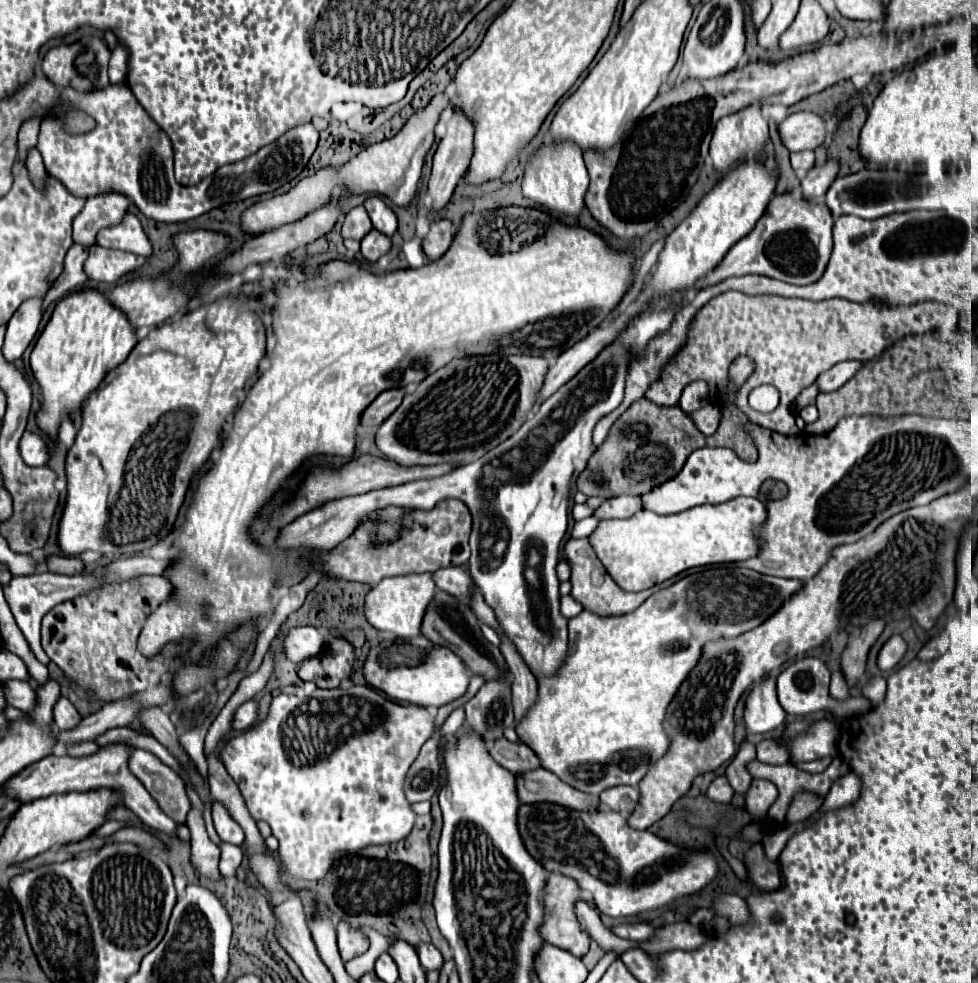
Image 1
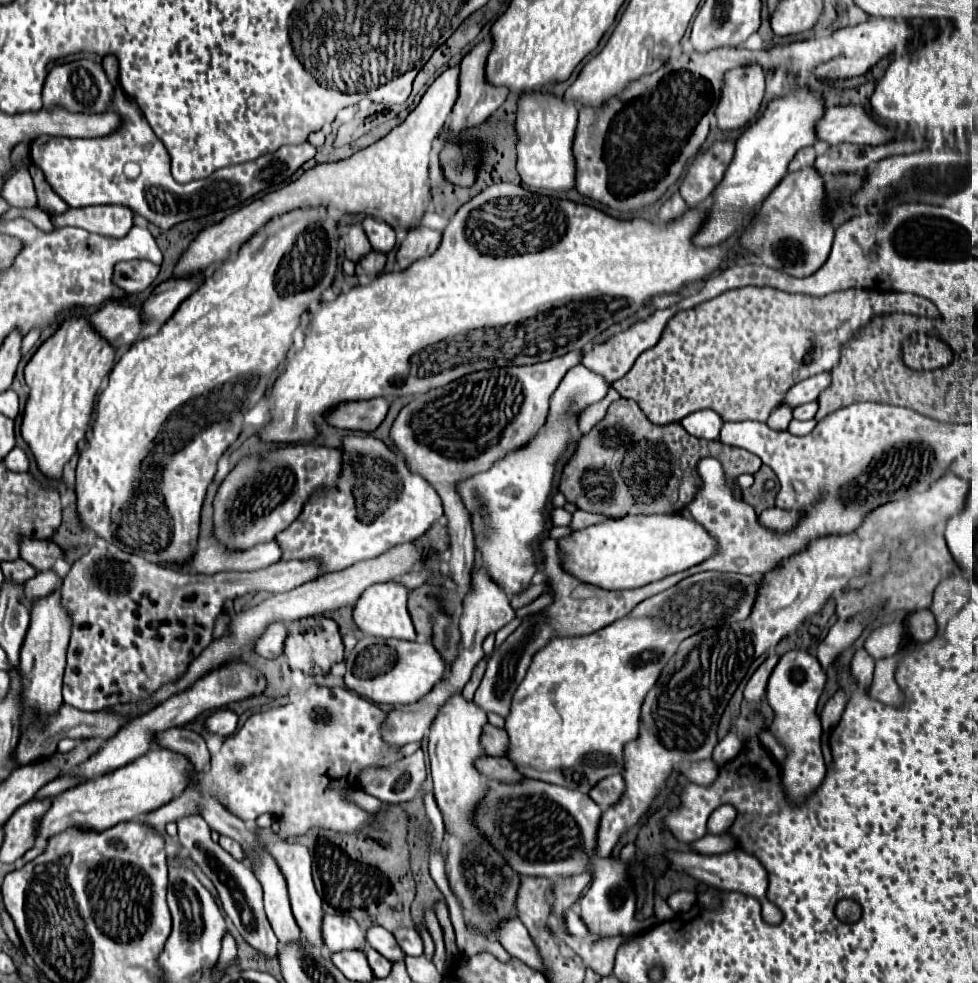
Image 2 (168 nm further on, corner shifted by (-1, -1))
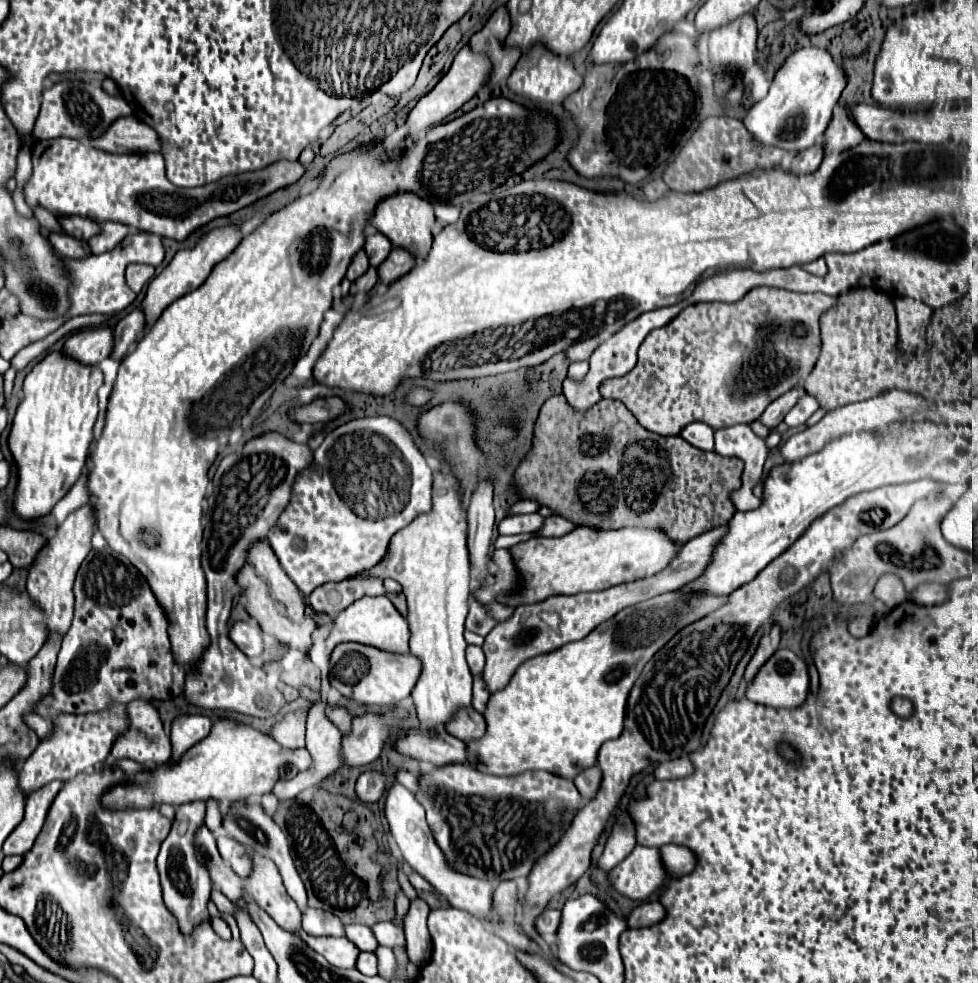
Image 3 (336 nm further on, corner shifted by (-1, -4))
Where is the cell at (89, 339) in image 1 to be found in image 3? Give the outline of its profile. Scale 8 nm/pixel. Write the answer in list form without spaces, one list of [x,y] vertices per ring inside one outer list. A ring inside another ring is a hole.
[[[61,353],[47,355],[25,377],[23,401],[9,431],[9,451],[17,465],[17,489],[13,511],[23,521],[49,515],[53,505],[65,497],[85,467],[87,449],[93,441],[93,423],[99,413],[97,389],[103,385],[99,367],[81,365]]]

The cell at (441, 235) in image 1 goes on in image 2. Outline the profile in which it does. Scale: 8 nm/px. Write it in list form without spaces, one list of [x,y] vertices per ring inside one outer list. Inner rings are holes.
[[[423,224],[411,228],[409,234],[407,234],[407,238],[405,238],[403,244],[399,246],[397,264],[405,270],[405,268],[409,268],[413,262],[431,256],[431,254],[439,248],[441,236],[443,236],[441,230],[431,230],[431,228],[423,226]]]

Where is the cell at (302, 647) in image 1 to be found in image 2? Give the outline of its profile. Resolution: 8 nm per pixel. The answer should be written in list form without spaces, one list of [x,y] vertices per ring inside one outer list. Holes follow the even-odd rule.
[[[271,624],[271,628],[267,628],[267,636],[263,636],[259,644],[255,644],[255,652],[259,652],[263,658],[279,658],[283,654],[287,636],[289,628],[285,628],[283,624]]]

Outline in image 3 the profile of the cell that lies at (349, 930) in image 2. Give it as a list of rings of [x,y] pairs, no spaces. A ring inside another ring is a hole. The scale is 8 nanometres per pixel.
[[[307,907],[303,911],[303,931],[313,937],[343,937],[343,923],[339,923],[339,917],[327,911]]]

